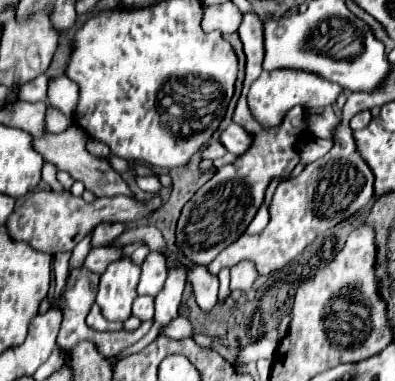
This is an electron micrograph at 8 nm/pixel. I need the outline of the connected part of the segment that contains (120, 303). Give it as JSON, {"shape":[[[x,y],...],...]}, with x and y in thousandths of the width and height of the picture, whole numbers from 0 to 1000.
{"shape":[[[324,669],[273,696],[253,727],[243,795],[273,843],[319,843],[329,832],[334,790],[344,785],[344,748],[354,732],[354,696]]]}

